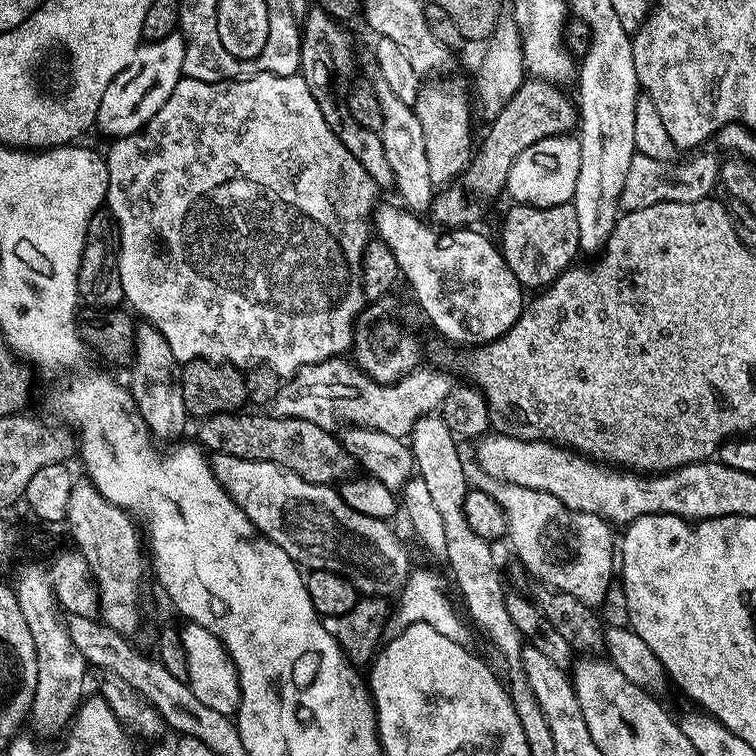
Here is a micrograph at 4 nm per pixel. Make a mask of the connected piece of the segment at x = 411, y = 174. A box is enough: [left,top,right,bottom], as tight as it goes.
[374,80,434,213]

